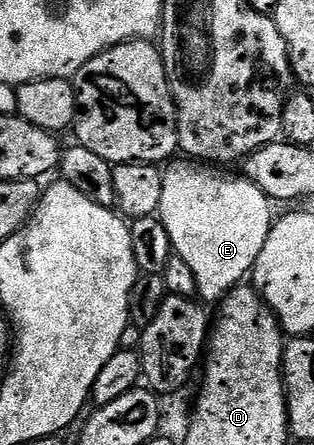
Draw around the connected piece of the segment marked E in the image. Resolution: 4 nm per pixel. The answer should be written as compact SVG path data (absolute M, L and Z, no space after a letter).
M199 161L183 162L187 163L172 162L163 171L163 192L157 215L163 220L169 233L174 254L181 256L188 263L189 269L193 269L193 277L197 277L198 298L215 305L234 287L240 286L246 280L243 279L246 275L248 278L254 272L257 257L261 257L261 249L265 249L265 241L271 232L273 203L249 178L240 177L238 174L226 175L223 172L226 170L215 165L204 165Z

